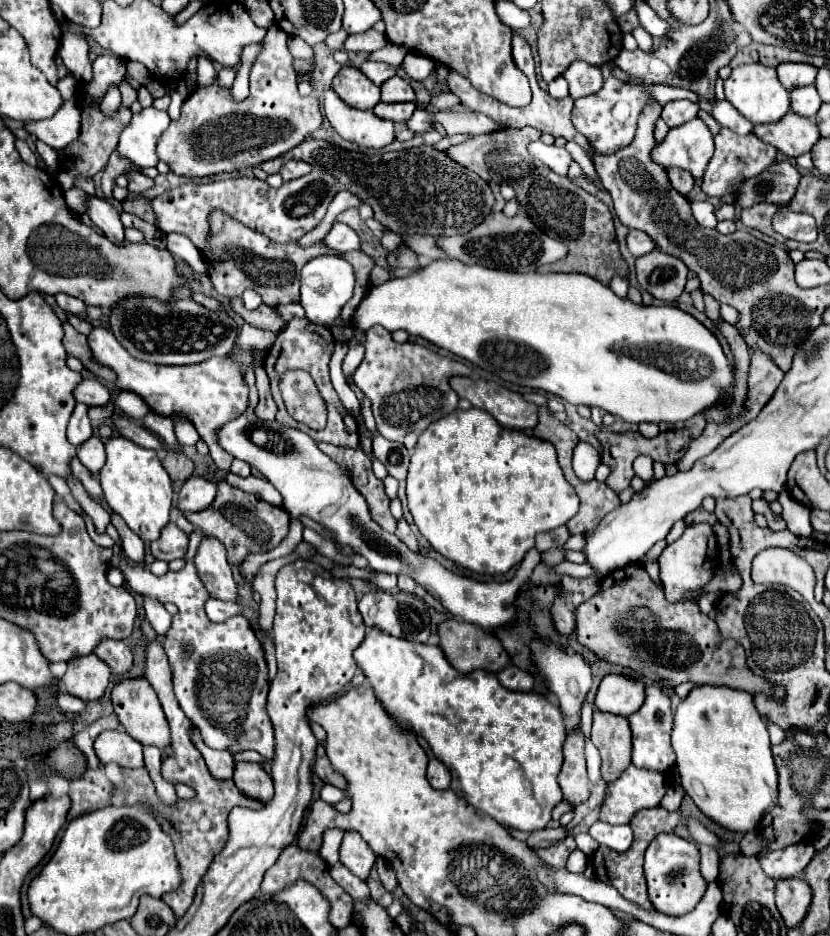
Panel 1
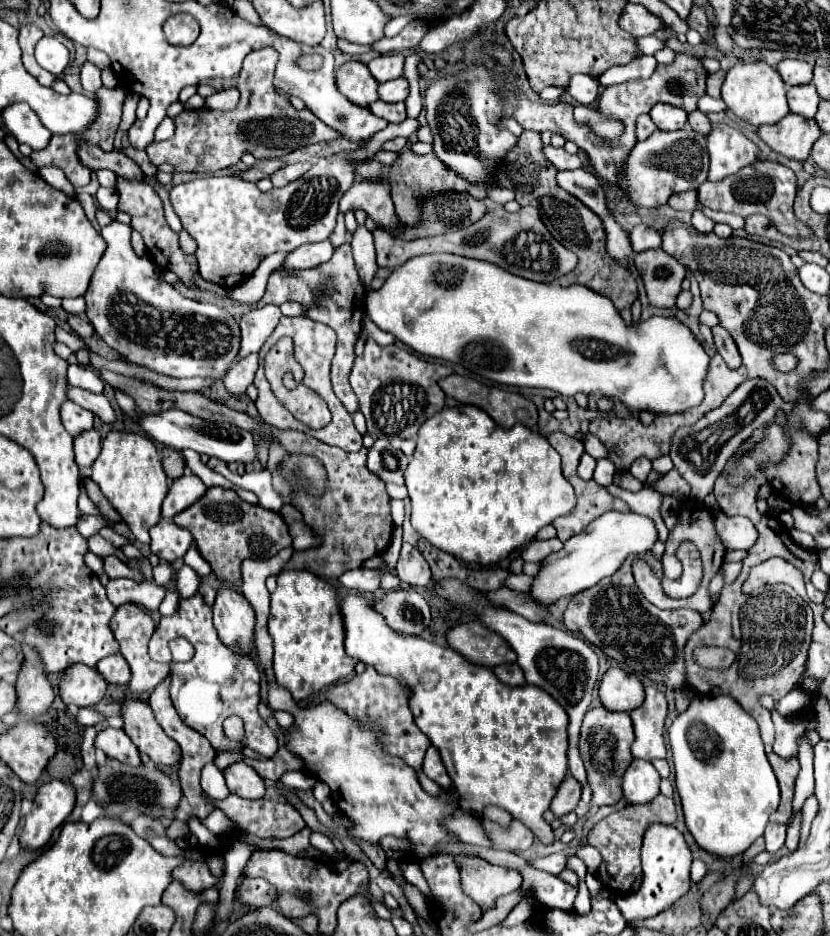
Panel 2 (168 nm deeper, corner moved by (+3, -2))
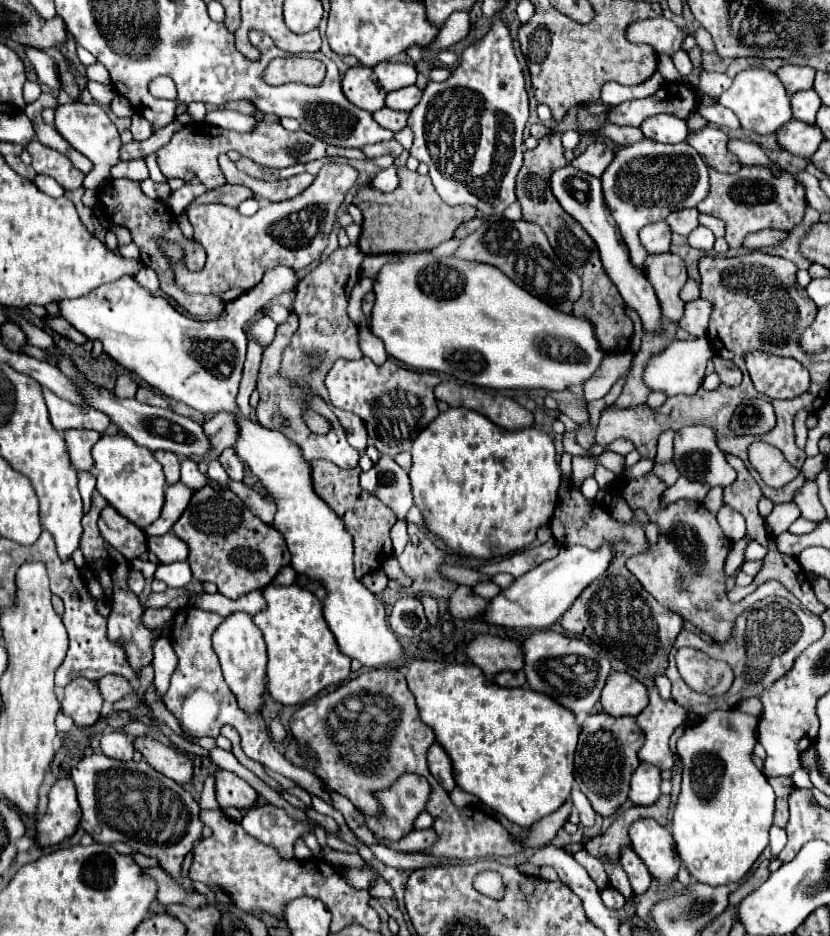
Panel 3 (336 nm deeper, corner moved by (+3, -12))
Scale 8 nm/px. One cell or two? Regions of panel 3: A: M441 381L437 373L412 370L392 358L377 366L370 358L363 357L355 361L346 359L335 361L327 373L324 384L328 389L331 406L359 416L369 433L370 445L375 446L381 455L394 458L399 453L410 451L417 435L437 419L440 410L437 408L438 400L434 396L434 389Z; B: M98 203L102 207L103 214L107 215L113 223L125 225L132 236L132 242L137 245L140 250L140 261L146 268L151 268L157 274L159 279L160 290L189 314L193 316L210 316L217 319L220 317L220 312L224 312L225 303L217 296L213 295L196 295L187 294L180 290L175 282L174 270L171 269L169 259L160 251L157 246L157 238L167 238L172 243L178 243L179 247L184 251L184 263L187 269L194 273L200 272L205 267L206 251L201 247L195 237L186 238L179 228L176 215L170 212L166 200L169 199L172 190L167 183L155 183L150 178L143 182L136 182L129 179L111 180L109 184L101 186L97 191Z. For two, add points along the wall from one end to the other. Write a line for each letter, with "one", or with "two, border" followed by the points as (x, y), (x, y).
A: one
B: two, border (140, 182), (139, 187), (147, 196), (152, 199), (165, 201)

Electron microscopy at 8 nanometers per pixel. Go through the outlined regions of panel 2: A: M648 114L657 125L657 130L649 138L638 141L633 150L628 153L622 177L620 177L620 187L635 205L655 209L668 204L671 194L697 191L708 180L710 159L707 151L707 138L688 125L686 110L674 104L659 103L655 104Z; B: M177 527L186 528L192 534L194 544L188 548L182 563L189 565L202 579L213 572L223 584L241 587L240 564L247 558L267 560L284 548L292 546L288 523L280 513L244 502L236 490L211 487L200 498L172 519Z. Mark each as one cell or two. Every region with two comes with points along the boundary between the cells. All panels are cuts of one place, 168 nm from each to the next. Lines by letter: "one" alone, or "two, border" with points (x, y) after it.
A: two, border (687, 125), (675, 130), (657, 129)
B: two, border (195, 544), (200, 555), (208, 563), (212, 571)

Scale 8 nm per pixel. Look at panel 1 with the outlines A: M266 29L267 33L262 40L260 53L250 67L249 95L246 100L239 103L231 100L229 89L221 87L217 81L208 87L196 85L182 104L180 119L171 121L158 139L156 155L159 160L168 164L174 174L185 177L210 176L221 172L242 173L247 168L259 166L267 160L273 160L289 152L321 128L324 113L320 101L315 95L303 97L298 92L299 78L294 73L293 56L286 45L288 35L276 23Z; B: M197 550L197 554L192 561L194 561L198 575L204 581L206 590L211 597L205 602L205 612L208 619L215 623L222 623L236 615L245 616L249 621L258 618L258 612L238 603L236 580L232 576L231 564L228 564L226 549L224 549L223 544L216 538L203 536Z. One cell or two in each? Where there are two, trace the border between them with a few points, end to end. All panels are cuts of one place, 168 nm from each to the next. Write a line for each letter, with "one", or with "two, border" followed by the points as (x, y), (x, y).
A: one
B: two, border (211, 598), (215, 597), (225, 602), (237, 603)

